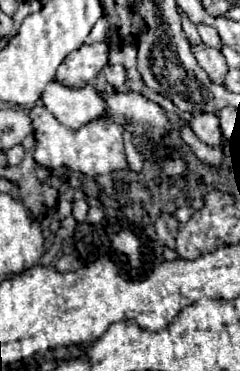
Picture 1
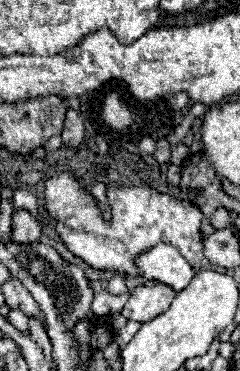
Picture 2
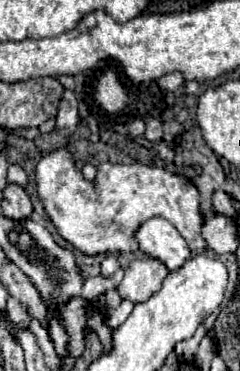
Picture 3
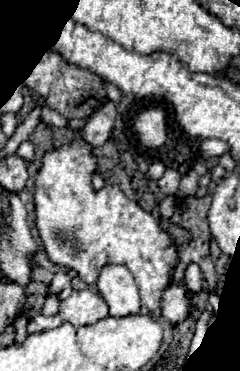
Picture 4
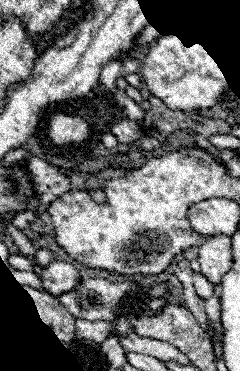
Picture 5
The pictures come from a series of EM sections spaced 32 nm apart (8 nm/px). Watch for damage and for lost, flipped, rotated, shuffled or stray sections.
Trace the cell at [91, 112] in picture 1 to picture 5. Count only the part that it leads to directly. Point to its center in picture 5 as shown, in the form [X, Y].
[208, 218]

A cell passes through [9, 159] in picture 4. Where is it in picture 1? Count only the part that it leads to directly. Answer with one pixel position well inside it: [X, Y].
[206, 125]

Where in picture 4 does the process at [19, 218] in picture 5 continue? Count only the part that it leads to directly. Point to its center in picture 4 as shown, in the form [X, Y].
[49, 116]

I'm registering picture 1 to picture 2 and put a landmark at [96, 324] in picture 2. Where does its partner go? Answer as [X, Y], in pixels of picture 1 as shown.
[133, 34]

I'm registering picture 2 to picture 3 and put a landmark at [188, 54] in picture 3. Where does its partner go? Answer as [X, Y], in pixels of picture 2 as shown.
[195, 70]

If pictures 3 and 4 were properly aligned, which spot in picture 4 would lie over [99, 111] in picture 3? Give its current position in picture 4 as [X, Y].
[132, 139]

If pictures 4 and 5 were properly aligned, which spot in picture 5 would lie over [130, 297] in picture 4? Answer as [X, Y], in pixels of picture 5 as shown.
[221, 209]

